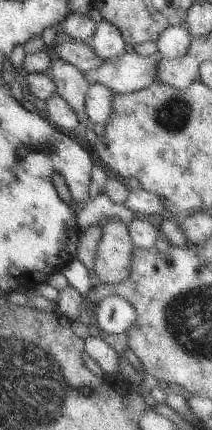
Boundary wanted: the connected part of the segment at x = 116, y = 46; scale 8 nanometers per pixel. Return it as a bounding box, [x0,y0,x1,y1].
[90,19,128,60]

